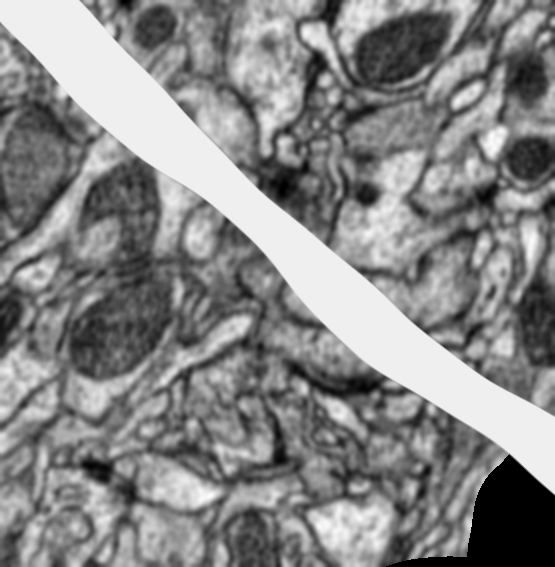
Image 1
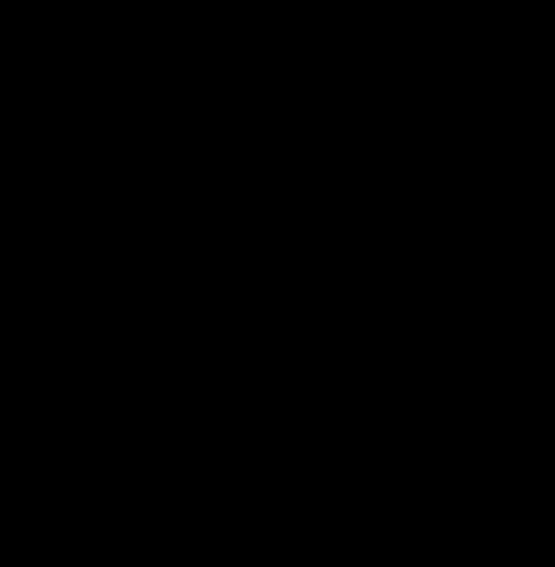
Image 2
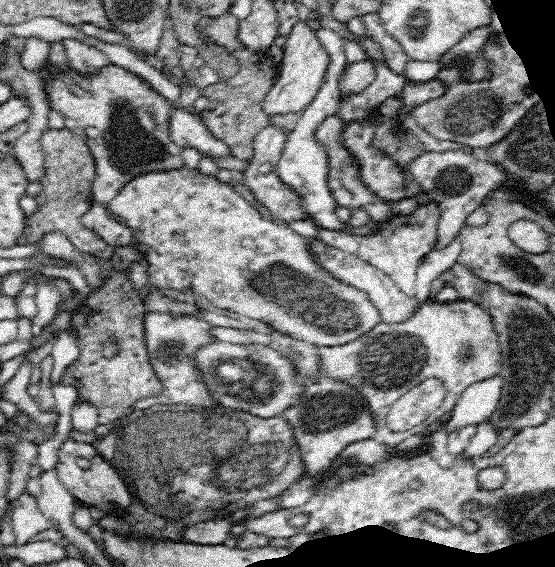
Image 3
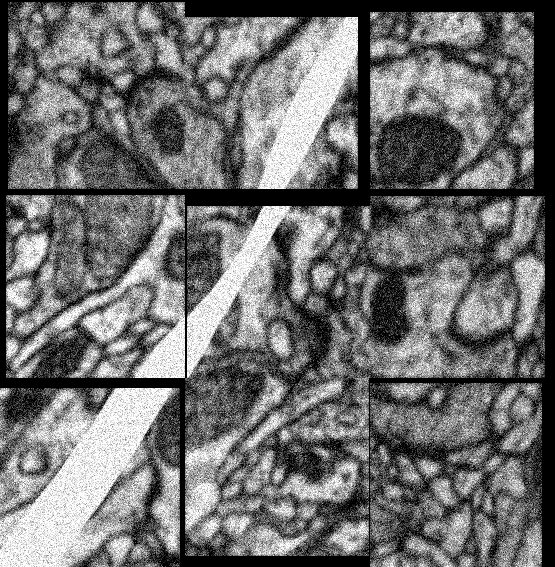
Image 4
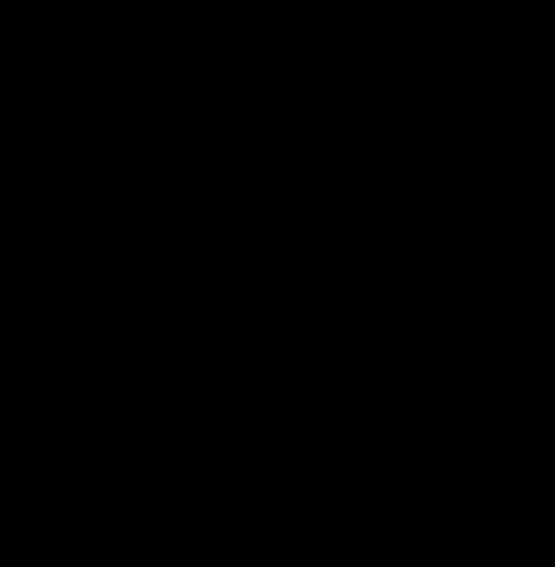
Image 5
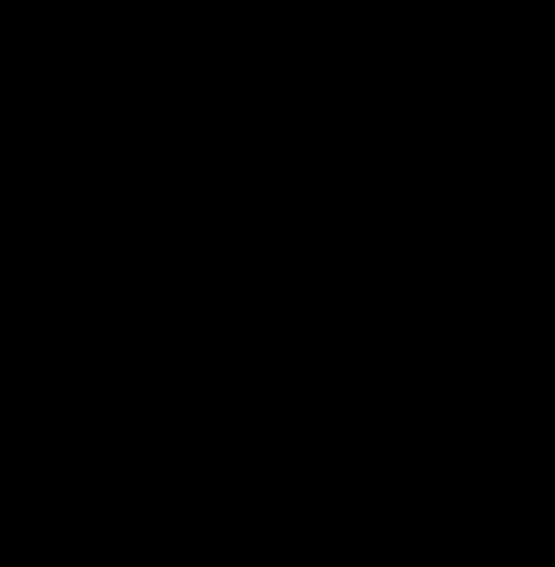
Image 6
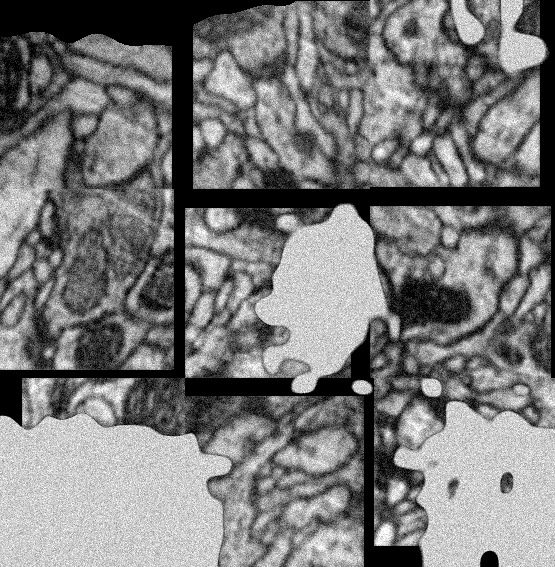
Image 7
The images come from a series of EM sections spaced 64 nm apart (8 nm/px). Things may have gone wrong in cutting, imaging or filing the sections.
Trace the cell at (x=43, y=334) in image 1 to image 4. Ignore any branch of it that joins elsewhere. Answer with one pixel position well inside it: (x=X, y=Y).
(x=112, y=372)

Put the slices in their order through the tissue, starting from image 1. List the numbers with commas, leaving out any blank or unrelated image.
1, 4, 3, 7

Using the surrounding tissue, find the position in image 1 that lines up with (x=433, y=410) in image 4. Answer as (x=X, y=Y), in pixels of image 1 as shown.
(x=408, y=278)

